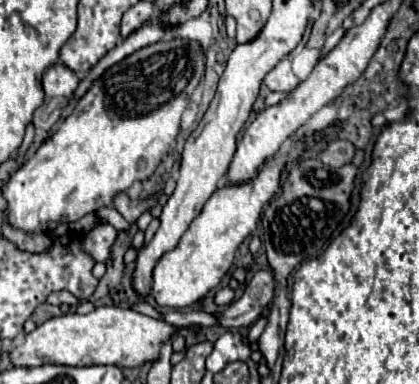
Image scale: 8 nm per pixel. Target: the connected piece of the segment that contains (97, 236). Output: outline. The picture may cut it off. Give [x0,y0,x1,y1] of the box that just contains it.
[82,224,116,262]

